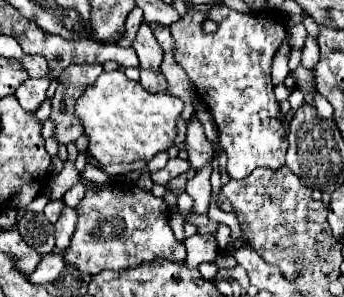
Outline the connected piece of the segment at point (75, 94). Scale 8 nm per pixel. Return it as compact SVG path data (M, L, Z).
M81 64L81 66L67 66L63 74L57 78L57 90L53 96L53 112L51 118L55 120L55 138L61 144L69 144L83 134L83 124L75 116L75 100L83 96L85 88L95 84L97 76L103 72L101 64Z

